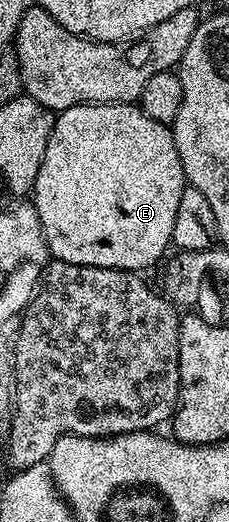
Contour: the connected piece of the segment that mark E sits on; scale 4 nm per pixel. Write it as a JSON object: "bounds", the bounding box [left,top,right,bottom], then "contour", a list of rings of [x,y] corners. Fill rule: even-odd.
{"bounds":[32,103,188,271],"contour":[[[134,103],[77,105],[61,110],[55,116],[52,135],[48,139],[48,147],[44,147],[44,159],[40,163],[40,171],[36,175],[36,183],[32,190],[32,198],[34,197],[32,208],[40,215],[40,223],[46,236],[46,245],[50,248],[50,256],[53,260],[73,265],[104,267],[105,269],[146,271],[142,269],[156,264],[158,260],[161,262],[167,256],[166,248],[171,248],[174,239],[174,224],[176,223],[176,207],[180,207],[180,195],[186,188],[188,188],[188,182],[182,170],[180,155],[176,151],[174,135],[167,126],[152,119]]]}

